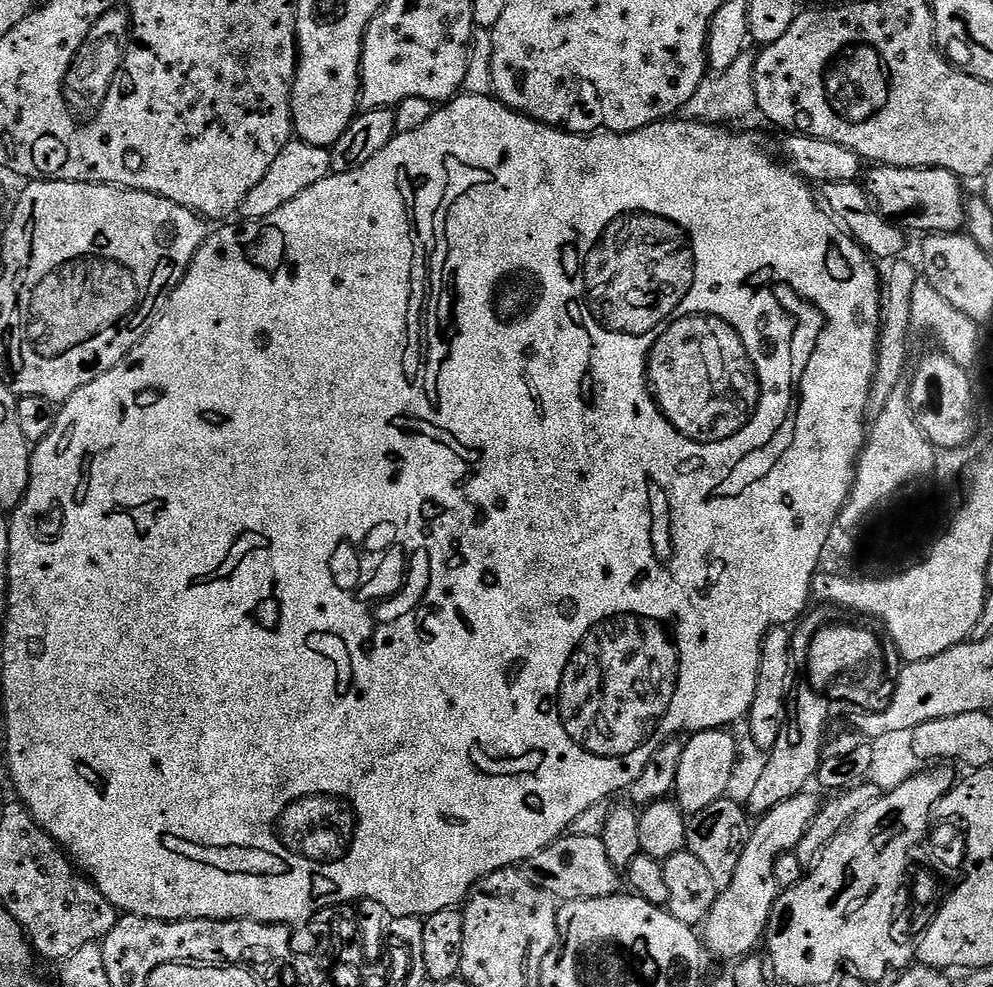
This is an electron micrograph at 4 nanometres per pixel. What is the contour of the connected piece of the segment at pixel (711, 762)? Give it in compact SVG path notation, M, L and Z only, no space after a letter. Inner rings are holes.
M722 728L693 732L687 737L682 763L678 765L678 778L674 789L674 800L679 804L681 812L695 814L706 810L706 806L725 799L739 752L739 743L728 730Z

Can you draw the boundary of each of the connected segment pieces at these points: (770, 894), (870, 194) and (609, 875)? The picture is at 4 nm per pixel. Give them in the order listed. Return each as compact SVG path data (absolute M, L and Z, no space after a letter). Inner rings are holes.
M805 790L794 798L786 798L786 802L778 802L778 806L757 819L760 821L755 821L752 835L746 842L746 850L742 850L738 871L734 873L730 886L726 886L726 890L714 902L714 910L710 910L704 919L702 944L707 955L709 952L720 960L739 962L753 955L759 944L761 947L772 907L776 905L776 899L782 891L774 878L774 866L780 856L795 853L798 842L802 842L802 834L810 830L810 822L814 822L819 814L821 803L821 797L816 797L812 790Z
M889 164L869 169L866 172L866 195L875 211L887 220L899 222L905 229L913 228L923 234L956 234L965 227L966 195L960 185L963 183L961 177L955 176L950 170L895 168Z
M565 834L559 840L546 846L546 850L538 850L529 860L525 860L522 871L527 880L534 886L546 890L557 901L567 902L570 900L606 900L617 895L616 892L622 888L622 876L616 867L610 862L606 855L606 846L599 837L582 837Z

